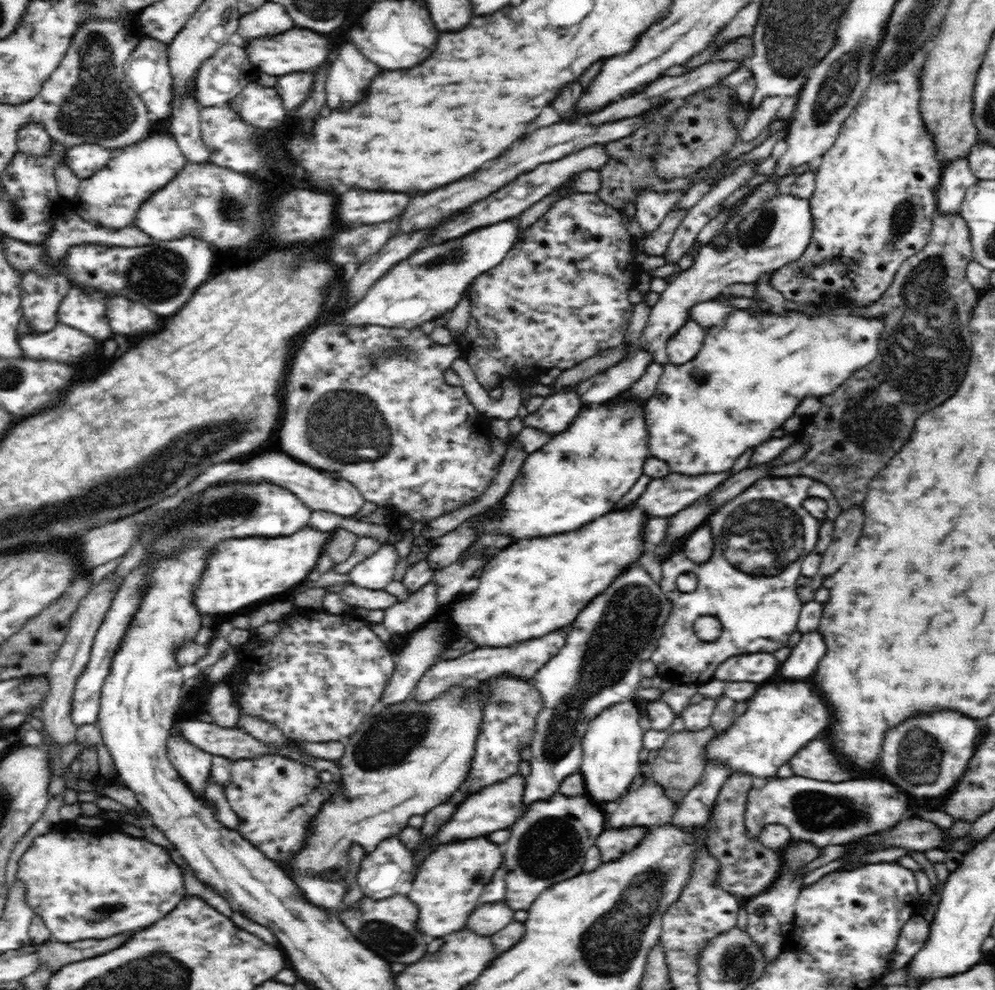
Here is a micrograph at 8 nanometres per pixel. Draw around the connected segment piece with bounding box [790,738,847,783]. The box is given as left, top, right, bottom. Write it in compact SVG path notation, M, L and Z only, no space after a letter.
M822 738L808 742L790 760L790 768L796 776L814 778L820 782L847 781L846 774L842 774L842 770L838 770L838 766L834 766L834 762L830 762L830 754L826 754L826 742L822 742Z

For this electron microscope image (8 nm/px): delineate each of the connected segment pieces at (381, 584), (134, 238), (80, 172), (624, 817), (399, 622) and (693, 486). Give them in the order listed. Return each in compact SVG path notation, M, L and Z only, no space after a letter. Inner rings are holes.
M396 535L387 539L372 556L359 562L350 572L349 582L368 590L382 590L394 580L394 570L398 566L400 556L396 554L393 542Z
M74 210L64 218L56 218L53 222L50 236L41 243L41 247L51 262L62 262L72 246L78 244L101 244L102 246L146 246L152 240L146 234L136 229L132 224L122 230L100 228L82 219Z
M79 144L69 148L66 153L64 165L74 171L78 179L90 178L98 170L106 167L108 160L112 158L112 150L98 144Z
M654 781L628 792L607 811L610 828L660 826L671 822L678 804L672 802Z
M427 574L425 583L420 590L411 593L404 601L397 601L394 606L385 608L383 623L390 636L409 637L422 627L424 620L428 620L438 608L438 585Z
M670 473L664 478L652 480L644 494L634 502L634 508L648 516L666 516L684 510L712 490L718 488L728 474L700 474L702 478L682 478L682 474ZM718 476L718 478L708 478Z

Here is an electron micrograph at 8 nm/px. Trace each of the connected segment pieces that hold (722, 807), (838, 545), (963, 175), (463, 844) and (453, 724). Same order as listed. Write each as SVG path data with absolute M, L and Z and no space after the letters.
M732 773L717 794L715 806L707 822L705 844L712 856L724 862L717 862L714 881L721 890L729 892L741 901L764 893L778 879L782 869L782 856L776 850L762 845L760 840L752 840L746 834L747 793L752 790L752 778L749 774Z
M858 505L841 511L833 520L832 542L822 555L818 574L810 577L814 592L822 587L824 577L834 574L842 564L848 562L848 558L854 552L856 540L862 534L862 524L864 524L864 510L858 508Z
M967 157L950 162L941 175L937 189L937 212L944 216L961 214L967 190L976 185Z
M478 836L437 846L424 858L414 871L411 889L406 894L420 910L416 926L422 934L442 938L466 926L468 916L480 902L480 894L486 882L490 880L490 874L494 874L494 870L497 869L494 866L499 866L503 862L502 849L487 836Z
M461 685L453 687L449 692L440 694L438 698L428 700L428 702L424 702L424 704L418 704L415 700L408 699L404 702L400 702L400 704L388 706L386 709L382 709L381 712L376 712L376 714L366 717L362 725L345 740L343 755L340 757L340 760L336 760L337 765L340 766L340 772L342 772L340 790L338 790L338 794L334 794L332 798L326 799L326 802L319 808L313 821L309 824L309 831L307 832L304 846L287 862L287 867L285 868L285 870L289 870L289 876L294 881L294 884L302 891L303 898L305 898L308 903L322 909L337 910L342 900L346 897L346 890L348 890L348 888L344 886L344 880L334 880L334 882L332 882L332 880L328 880L324 874L326 874L326 872L340 872L340 870L346 870L346 868L348 868L348 864L350 864L348 852L350 852L350 846L352 846L352 844L362 846L364 852L368 855L368 852L372 853L376 850L380 842L386 841L386 838L397 836L401 830L404 830L404 828L408 826L408 820L410 820L412 816L418 816L418 814L424 815L426 812L430 812L435 806L447 802L447 800L458 791L460 784L466 780L465 776L469 771L470 762L475 751L479 726L482 724L482 707L479 698L470 696L466 702L459 702L461 696L465 692L468 692L468 690L472 689L466 689L466 686Z

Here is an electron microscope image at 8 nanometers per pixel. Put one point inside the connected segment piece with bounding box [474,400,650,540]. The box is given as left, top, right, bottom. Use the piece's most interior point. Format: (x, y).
(575, 478)

